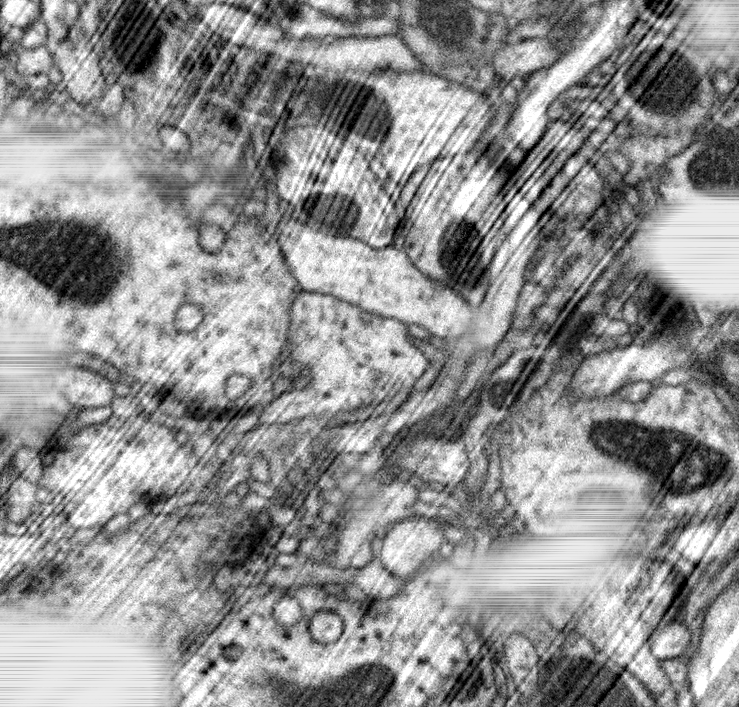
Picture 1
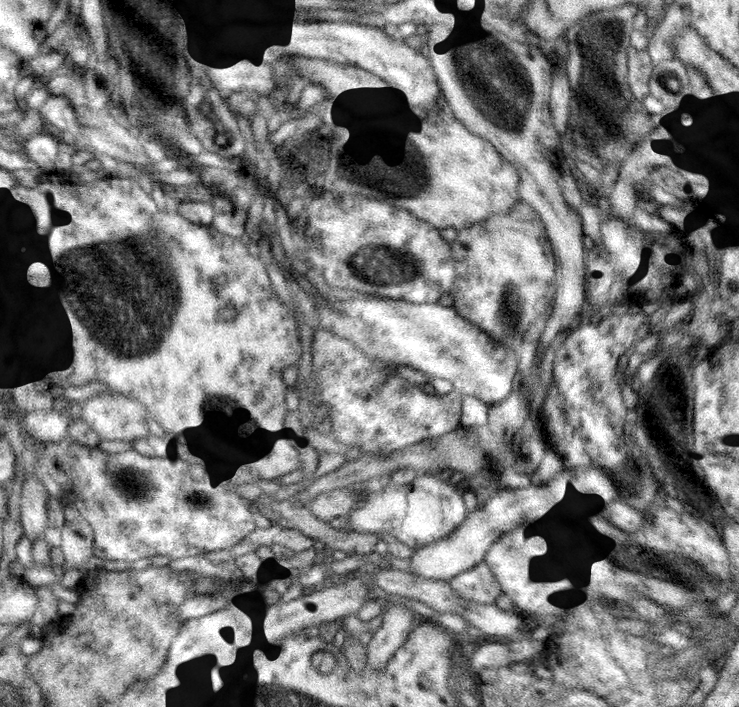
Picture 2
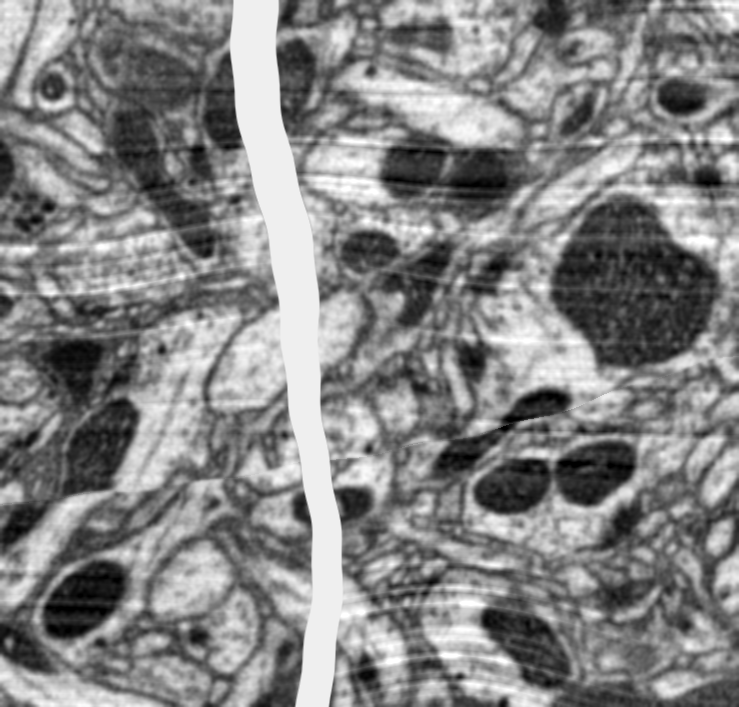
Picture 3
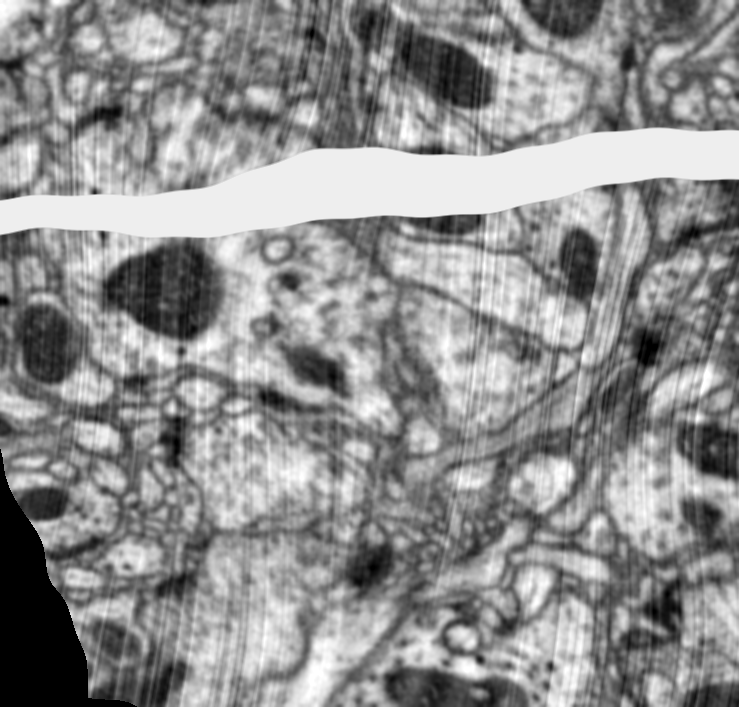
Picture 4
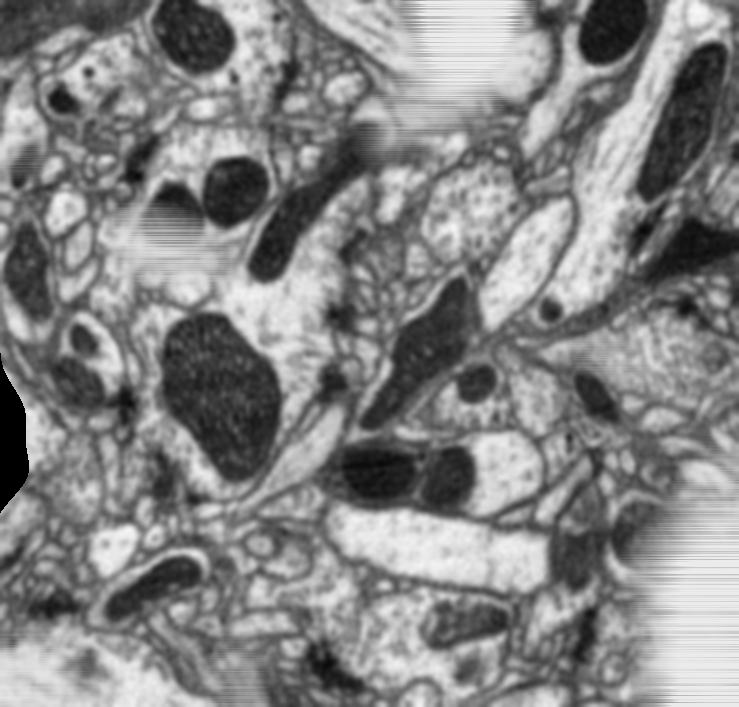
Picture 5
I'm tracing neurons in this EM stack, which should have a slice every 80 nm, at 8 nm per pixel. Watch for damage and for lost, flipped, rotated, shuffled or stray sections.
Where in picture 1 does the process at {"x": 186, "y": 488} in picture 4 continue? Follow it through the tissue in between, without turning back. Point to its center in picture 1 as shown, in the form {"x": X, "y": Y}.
{"x": 1, "y": 559}

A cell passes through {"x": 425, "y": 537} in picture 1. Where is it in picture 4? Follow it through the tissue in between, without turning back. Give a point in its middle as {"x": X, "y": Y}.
{"x": 532, "y": 585}

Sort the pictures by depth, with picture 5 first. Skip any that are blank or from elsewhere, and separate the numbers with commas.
5, 3, 2, 4, 1

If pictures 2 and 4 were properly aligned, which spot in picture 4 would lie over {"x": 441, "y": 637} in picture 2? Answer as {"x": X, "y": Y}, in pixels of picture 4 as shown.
{"x": 578, "y": 602}

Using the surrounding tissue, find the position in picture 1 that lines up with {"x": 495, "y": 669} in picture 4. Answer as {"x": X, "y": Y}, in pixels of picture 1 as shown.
{"x": 359, "y": 654}

